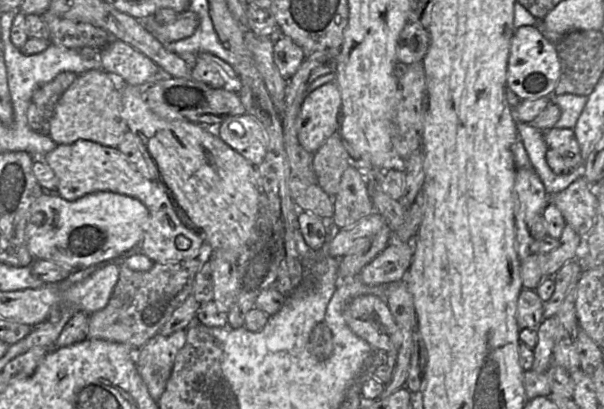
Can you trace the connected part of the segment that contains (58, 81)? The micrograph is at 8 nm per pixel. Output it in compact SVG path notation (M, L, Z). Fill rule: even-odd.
M61 72L53 80L41 85L34 92L31 102L36 104L40 114L39 131L37 133L48 136L55 106L78 76L80 75L73 72Z

